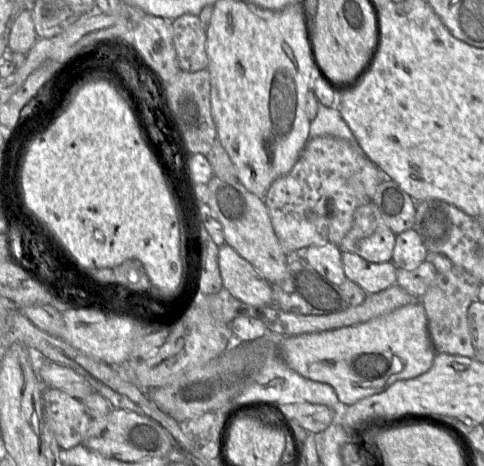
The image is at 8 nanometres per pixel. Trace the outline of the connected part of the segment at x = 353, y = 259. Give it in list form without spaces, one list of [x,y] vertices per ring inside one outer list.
[[[341,253],[344,274],[368,294],[378,293],[397,284],[397,267],[392,261],[371,263],[357,254]]]

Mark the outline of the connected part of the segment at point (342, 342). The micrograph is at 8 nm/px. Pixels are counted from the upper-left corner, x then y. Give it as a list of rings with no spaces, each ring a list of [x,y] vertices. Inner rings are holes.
[[[421,298],[419,302],[400,307],[358,325],[288,336],[281,345],[281,357],[291,369],[307,379],[331,385],[344,405],[353,405],[365,397],[378,394],[398,380],[424,374],[431,368],[435,355]]]

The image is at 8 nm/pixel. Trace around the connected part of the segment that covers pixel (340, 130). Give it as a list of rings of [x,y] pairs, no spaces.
[[[318,102],[317,115],[310,123],[309,136],[314,138],[325,135],[344,139],[352,146],[359,146],[337,106],[327,107]]]

